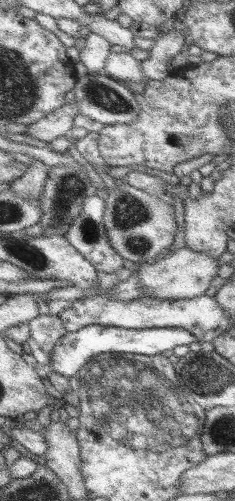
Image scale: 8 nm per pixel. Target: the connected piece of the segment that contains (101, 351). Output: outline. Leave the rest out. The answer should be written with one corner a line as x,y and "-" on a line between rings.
91,324
77,330
77,332
67,332
65,336
61,337
59,342
55,344
55,348
53,348
51,362
49,362
46,369
50,369
65,378
79,376
82,383
83,372
89,371
86,363
94,357
123,353
156,356
167,350
173,351
177,346
192,346
196,342
195,336
191,335
187,330
179,328
127,329

